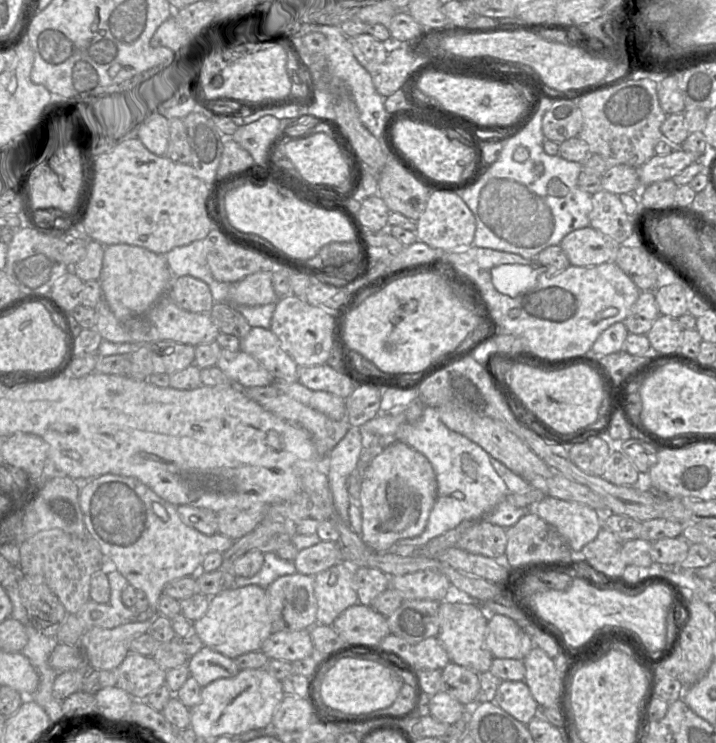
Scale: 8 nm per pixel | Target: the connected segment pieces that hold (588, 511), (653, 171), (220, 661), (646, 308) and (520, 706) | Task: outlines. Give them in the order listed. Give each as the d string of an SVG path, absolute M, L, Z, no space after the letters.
M551 496L535 505L535 513L555 527L574 552L580 552L597 537L606 512Z
M675 149L668 155L655 154L645 164L637 168L640 188L654 182L672 179L695 161L695 155L682 149Z
M202 647L194 656L190 657L187 667L190 676L202 688L217 679L234 677L240 671L235 659L225 657L208 647Z
M641 290L628 316L623 320L629 333L647 334L660 315L653 290Z
M501 681L493 702L525 725L538 714L538 704L524 681Z

